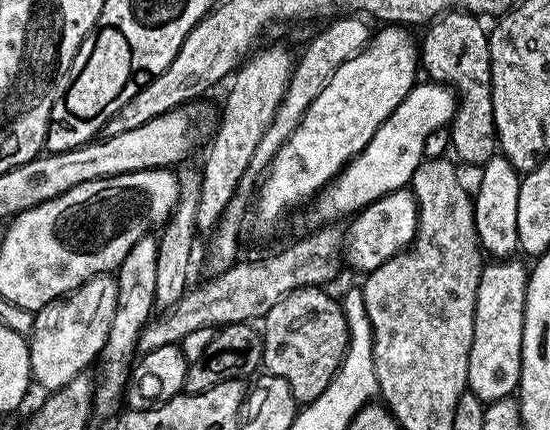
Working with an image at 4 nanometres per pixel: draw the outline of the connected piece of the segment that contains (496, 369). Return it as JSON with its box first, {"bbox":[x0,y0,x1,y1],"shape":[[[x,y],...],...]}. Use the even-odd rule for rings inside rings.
{"bbox":[467,260,527,403],"shape":[[[493,260],[482,265],[479,292],[475,296],[475,336],[471,340],[471,360],[467,368],[468,393],[479,396],[483,403],[503,400],[516,391],[521,375],[523,356],[523,316],[527,296],[527,266],[518,260]]]}

